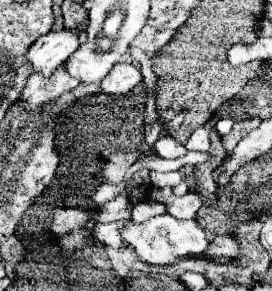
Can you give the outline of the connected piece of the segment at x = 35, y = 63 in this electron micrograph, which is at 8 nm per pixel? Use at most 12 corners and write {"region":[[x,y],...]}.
{"region":[[77,29],[51,31],[27,51],[45,79],[77,49]]}

